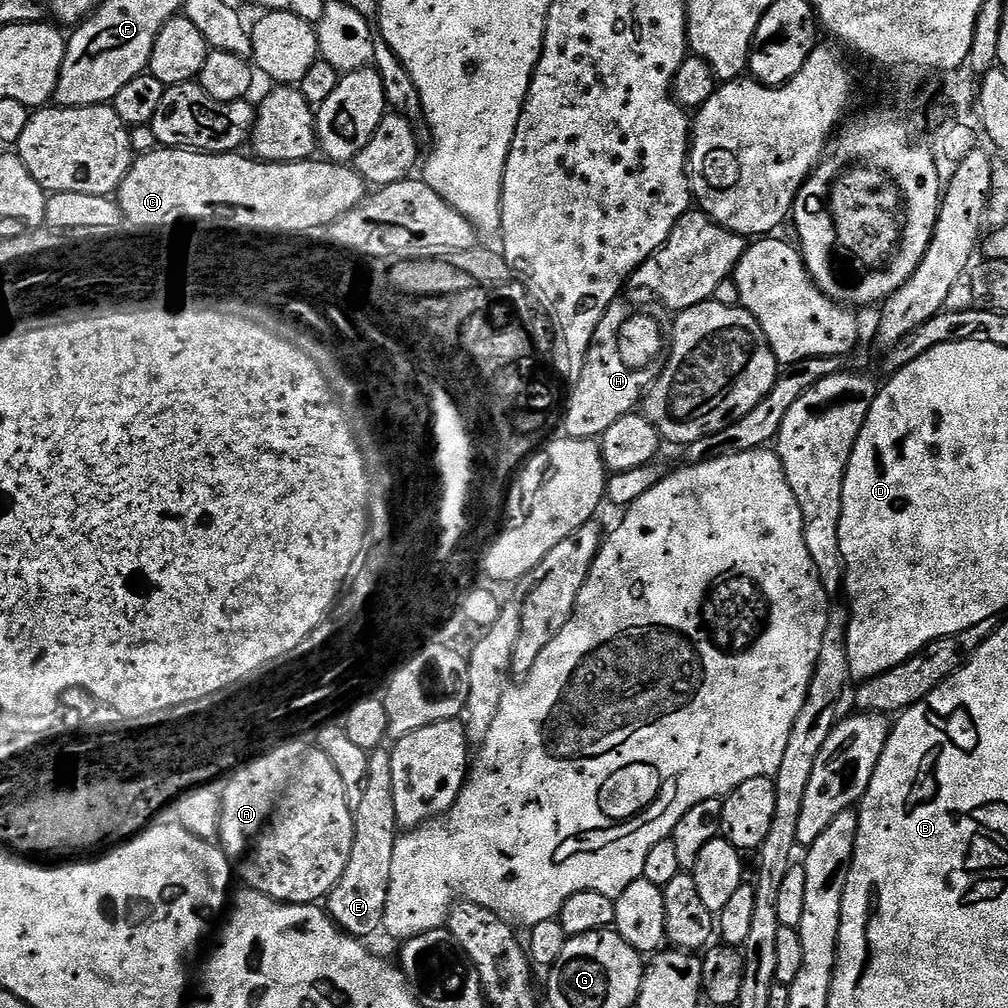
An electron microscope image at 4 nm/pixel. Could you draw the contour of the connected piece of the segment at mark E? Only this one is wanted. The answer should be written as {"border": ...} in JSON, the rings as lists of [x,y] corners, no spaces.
{"border":[[[381,746],[369,755],[370,770],[366,790],[362,790],[362,803],[354,810],[354,850],[350,862],[342,870],[342,878],[326,897],[326,911],[332,921],[344,932],[357,938],[369,938],[381,931],[386,910],[386,894],[390,890],[390,862],[398,825],[394,814],[394,782],[390,775],[391,751]]]}

